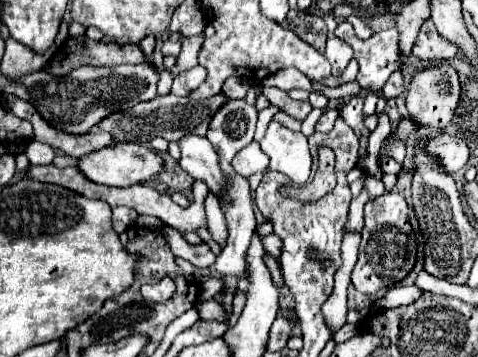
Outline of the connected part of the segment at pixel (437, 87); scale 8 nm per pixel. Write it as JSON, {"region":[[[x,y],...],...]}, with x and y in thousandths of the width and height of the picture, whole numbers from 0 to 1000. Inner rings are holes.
{"region":[[[918,174],[918,185],[877,196],[872,213],[860,224],[860,235],[851,241],[851,308],[856,308],[856,325],[868,331],[872,347],[885,353],[885,359],[927,364],[948,336],[948,314],[956,303],[960,263],[964,263],[964,235],[960,235],[960,213],[956,213],[952,190],[944,185],[944,174]],[[910,347],[918,347],[918,359]]]}

